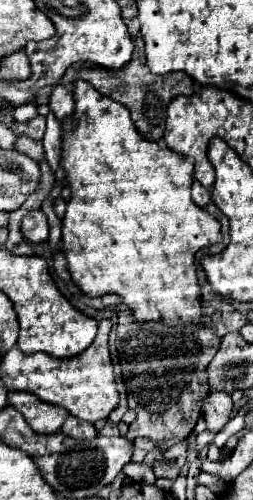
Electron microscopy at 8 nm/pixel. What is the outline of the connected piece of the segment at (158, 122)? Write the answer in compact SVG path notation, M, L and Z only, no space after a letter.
M128 64L126 68L118 70L118 72L106 72L102 68L84 68L84 70L74 70L70 68L64 78L60 80L60 84L64 86L72 86L74 80L78 80L78 76L86 82L90 82L102 96L108 96L116 102L120 102L122 106L126 106L130 110L132 122L136 126L136 130L142 134L142 138L150 140L150 142L160 142L164 136L164 128L166 128L166 108L170 104L170 100L174 100L176 96L192 96L194 94L194 80L188 74L168 74L168 76L156 76L152 74L146 66L132 66Z

